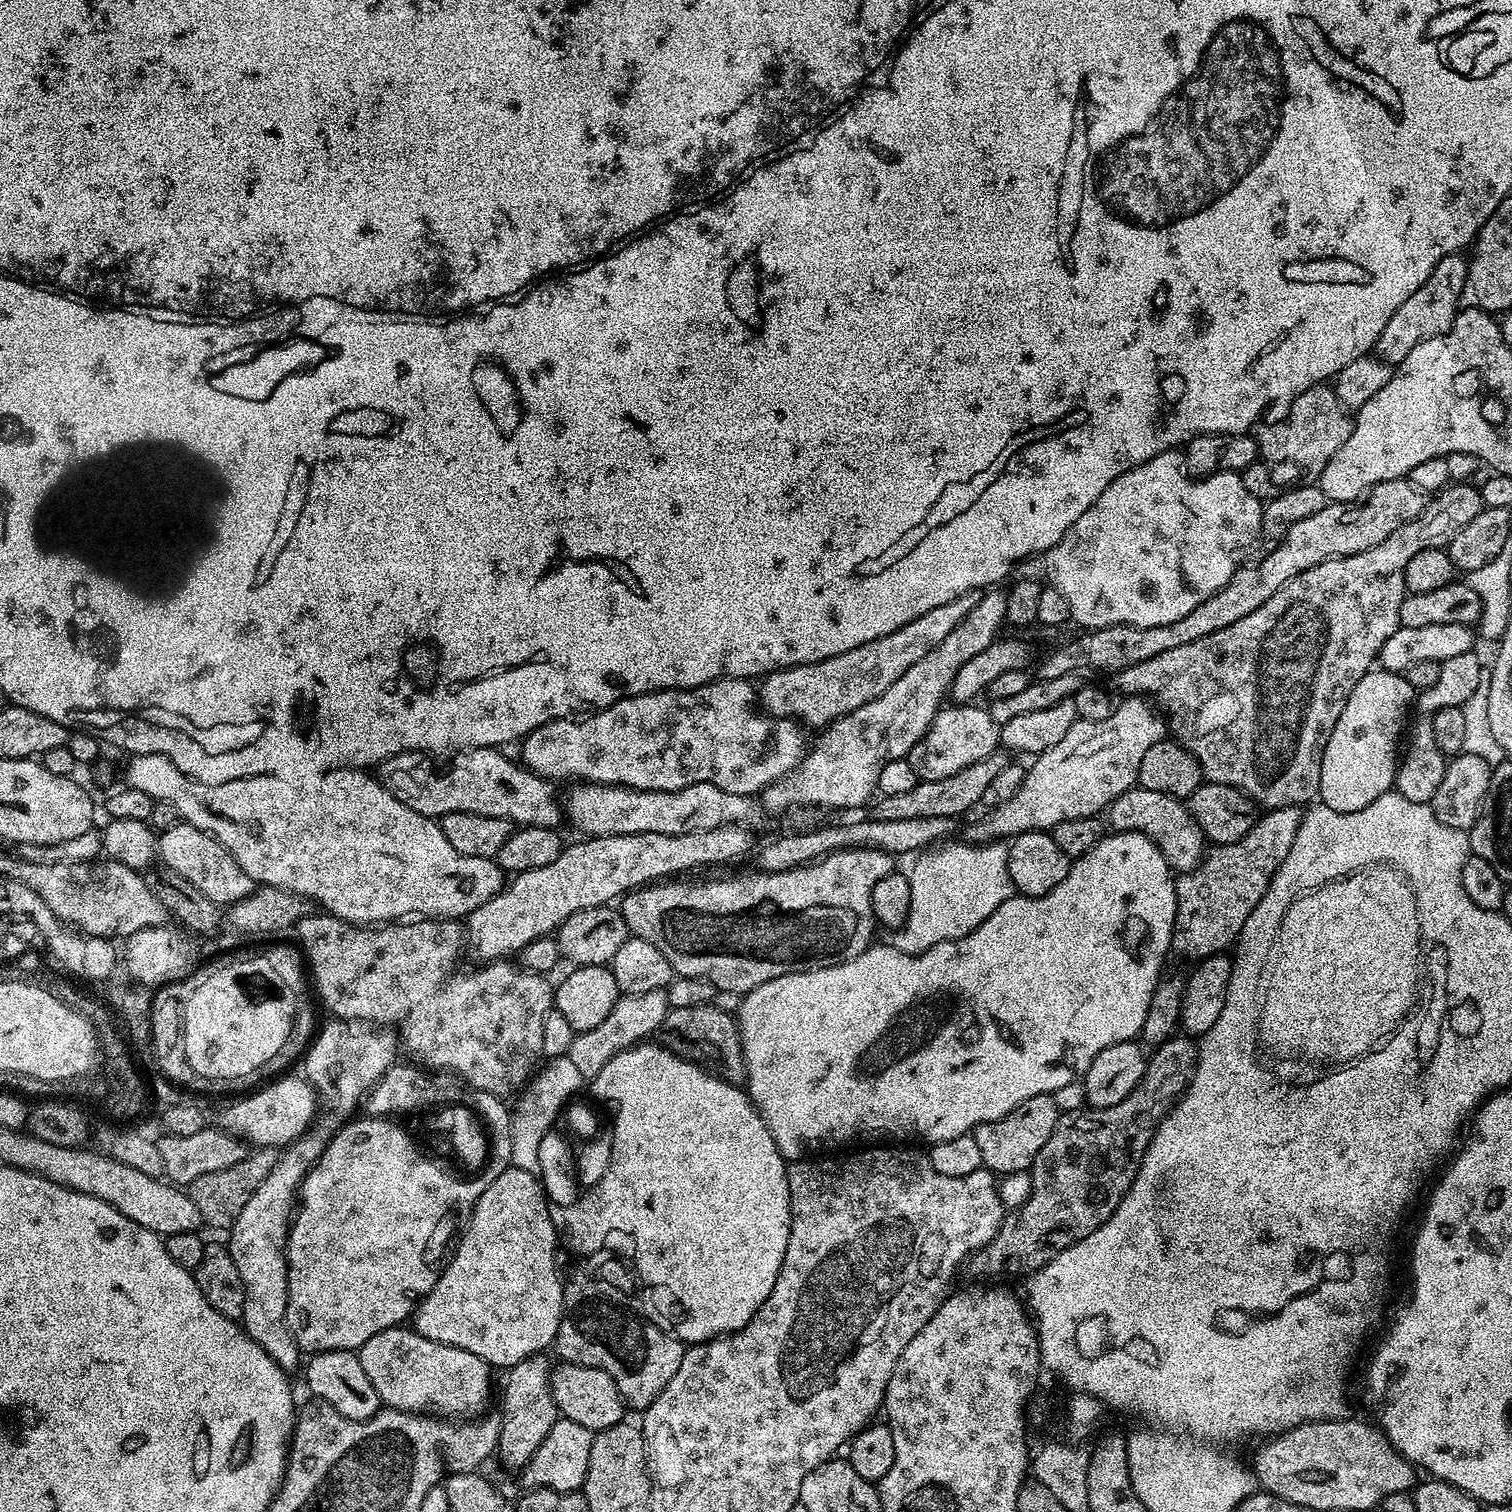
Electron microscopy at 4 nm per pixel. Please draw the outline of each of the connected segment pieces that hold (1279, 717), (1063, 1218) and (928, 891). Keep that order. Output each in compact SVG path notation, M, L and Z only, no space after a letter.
M1468 482L1449 483L1447 488L1435 493L1425 503L1420 517L1406 522L1406 526L1398 526L1398 530L1394 530L1394 534L1390 534L1390 538L1386 538L1386 542L1378 542L1378 546L1370 546L1370 550L1362 550L1353 556L1336 556L1333 560L1322 562L1318 566L1290 578L1290 582L1286 582L1286 586L1282 586L1282 590L1278 590L1278 594L1274 594L1274 598L1270 598L1265 604L1258 606L1258 610L1246 614L1246 618L1238 618L1238 622L1234 622L1222 630L1214 630L1214 634L1206 634L1206 638L1198 638L1198 642L1186 642L1186 646L1174 646L1174 650L1162 650L1162 654L1154 654L1154 658L1150 658L1146 662L1138 662L1134 666L1123 668L1121 672L1115 673L1114 680L1116 680L1117 686L1124 691L1125 697L1139 694L1145 698L1151 698L1167 713L1170 717L1171 735L1179 740L1182 747L1190 750L1190 754L1194 754L1194 758L1198 758L1200 769L1203 770L1207 783L1234 786L1245 792L1264 810L1294 808L1315 801L1320 794L1322 754L1326 750L1326 742L1330 742L1330 734L1334 734L1338 714L1342 714L1342 706L1346 706L1346 698L1350 698L1350 690L1354 690L1354 686L1358 686L1358 682L1366 673L1373 671L1386 638L1390 638L1390 634L1394 634L1402 627L1400 611L1406 595L1404 587L1406 565L1410 563L1410 558L1414 558L1414 554L1418 554L1418 550L1447 549L1448 544L1452 541L1452 536L1458 534L1458 530L1462 530L1462 526L1466 526L1466 522L1478 518L1478 514L1485 508L1484 499L1480 497L1479 487L1471 488L1472 486Z
M1177 1034L1165 1044L1155 1045L1142 1082L1118 1102L1118 1106L1090 1108L1081 1106L1073 1112L1061 1111L1054 1126L1054 1134L1046 1138L1042 1150L1034 1158L1032 1167L1032 1189L1026 1202L1015 1214L1005 1215L994 1238L984 1247L972 1253L966 1261L966 1269L972 1276L1016 1276L1019 1272L1031 1274L1036 1269L1046 1266L1056 1253L1074 1246L1086 1234L1094 1234L1102 1222L1106 1222L1118 1210L1122 1198L1130 1190L1142 1158L1154 1138L1156 1128L1164 1121L1165 1116L1176 1106L1176 1101L1188 1089L1188 1083L1196 1072L1197 1041L1187 1034Z
M1004 842L945 843L917 855L912 872L907 873L910 882L910 904L903 928L895 929L891 947L899 952L916 956L938 946L938 942L957 940L970 934L1002 902L1014 895L1008 870L1008 844Z

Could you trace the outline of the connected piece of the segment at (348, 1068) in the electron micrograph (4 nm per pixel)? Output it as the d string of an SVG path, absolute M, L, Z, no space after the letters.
M335 1018L329 1021L325 1028L323 1025L315 1033L302 1060L303 1075L316 1092L323 1111L325 1108L328 1113L325 1116L323 1113L300 1139L287 1145L277 1155L274 1170L270 1170L266 1182L254 1190L250 1202L242 1206L242 1214L238 1214L226 1239L228 1253L234 1258L234 1266L238 1266L238 1275L242 1278L242 1290L246 1290L242 1327L285 1370L299 1369L302 1357L302 1349L296 1345L286 1326L288 1230L298 1204L300 1183L316 1165L337 1129L355 1113L352 1111L359 1104L361 1107L362 1101L379 1084L386 1070L398 1060L398 1036L395 1031L373 1030Z

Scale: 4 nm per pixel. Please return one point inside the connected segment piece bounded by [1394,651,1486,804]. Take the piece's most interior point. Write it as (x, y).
(1419, 773)

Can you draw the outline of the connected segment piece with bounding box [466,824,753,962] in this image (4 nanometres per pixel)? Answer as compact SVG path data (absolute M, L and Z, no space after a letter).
M723 824L714 830L695 832L694 834L658 834L657 832L639 832L625 836L593 836L580 838L577 844L565 847L546 866L534 870L517 872L505 883L496 896L491 896L482 906L478 906L466 917L466 948L473 952L480 962L495 962L513 954L519 954L528 943L535 939L551 937L560 923L578 910L590 910L611 905L617 898L623 897L634 888L642 888L653 882L674 878L678 872L698 868L702 864L728 864L739 858L743 852L751 853L753 833L739 824Z

